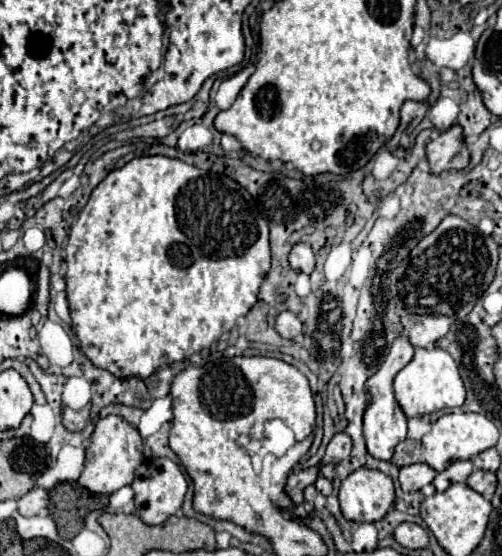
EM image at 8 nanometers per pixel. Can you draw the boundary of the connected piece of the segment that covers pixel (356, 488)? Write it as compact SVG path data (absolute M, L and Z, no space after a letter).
M359 468L343 480L339 502L347 520L377 522L395 502L393 480L381 470Z

